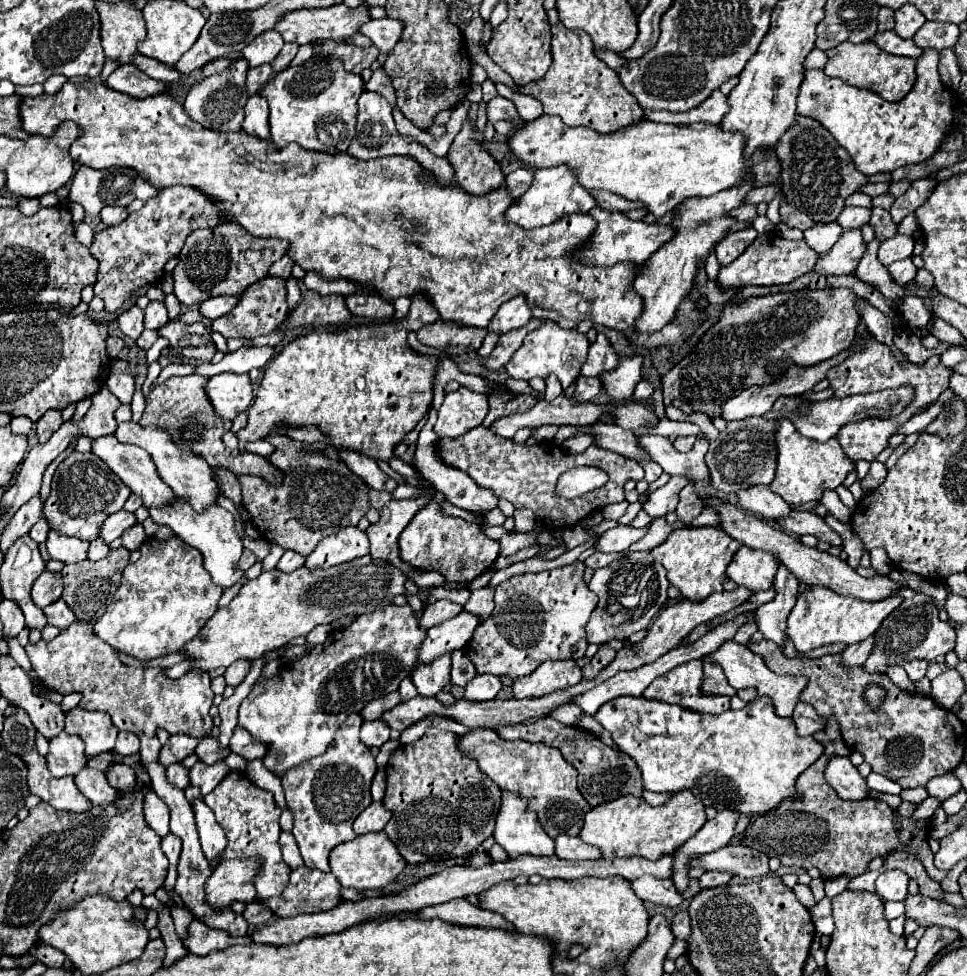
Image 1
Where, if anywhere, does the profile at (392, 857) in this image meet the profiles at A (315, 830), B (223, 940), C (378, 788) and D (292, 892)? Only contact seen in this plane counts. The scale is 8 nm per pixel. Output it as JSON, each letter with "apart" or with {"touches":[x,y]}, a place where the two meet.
{"A":{"touches":[334,848]},"B":"apart","C":"apart","D":{"touches":[336,879]}}

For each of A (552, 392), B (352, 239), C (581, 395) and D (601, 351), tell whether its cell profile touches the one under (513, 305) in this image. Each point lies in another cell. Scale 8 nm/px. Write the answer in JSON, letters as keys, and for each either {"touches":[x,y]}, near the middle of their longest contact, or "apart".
{"A":"apart","B":{"touches":[504,302]},"C":"apart","D":"apart"}

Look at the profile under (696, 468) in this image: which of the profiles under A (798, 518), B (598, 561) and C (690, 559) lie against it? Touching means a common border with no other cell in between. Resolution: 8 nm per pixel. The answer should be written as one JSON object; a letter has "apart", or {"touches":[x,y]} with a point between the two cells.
{"A":"apart","B":"apart","C":"apart"}

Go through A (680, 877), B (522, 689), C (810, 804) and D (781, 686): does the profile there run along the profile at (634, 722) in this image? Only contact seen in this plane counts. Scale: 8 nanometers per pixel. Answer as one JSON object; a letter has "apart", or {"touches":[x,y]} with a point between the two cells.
{"A":{"touches":[729,810]},"B":"apart","C":{"touches":[790,799]},"D":{"touches":[772,707]}}

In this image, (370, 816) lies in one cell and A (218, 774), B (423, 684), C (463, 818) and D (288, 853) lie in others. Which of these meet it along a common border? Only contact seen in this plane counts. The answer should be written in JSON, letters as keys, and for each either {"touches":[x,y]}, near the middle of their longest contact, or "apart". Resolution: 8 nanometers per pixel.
{"A":"apart","B":"apart","C":{"touches":[391,814]},"D":"apart"}

